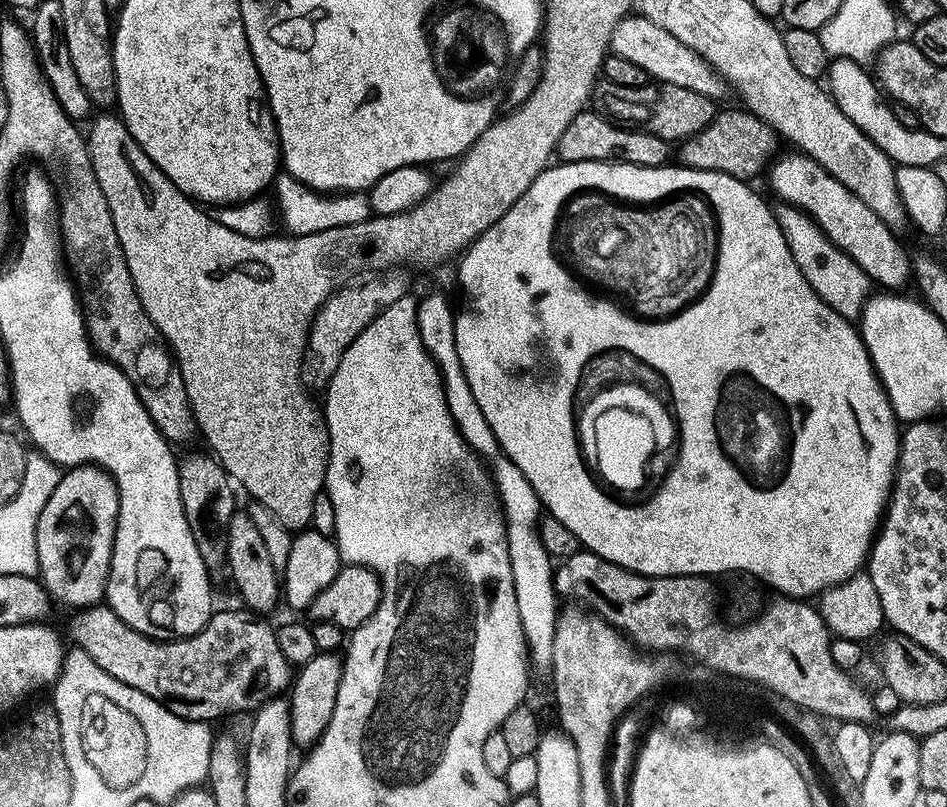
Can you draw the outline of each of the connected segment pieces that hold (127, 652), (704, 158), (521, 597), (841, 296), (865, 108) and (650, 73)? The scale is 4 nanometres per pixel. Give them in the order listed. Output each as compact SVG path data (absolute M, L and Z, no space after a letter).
M107 604L93 605L90 608L85 608L82 611L79 611L75 616L77 617L73 620L70 626L70 634L75 638L73 641L77 647L86 650L90 658L92 658L92 660L94 660L94 662L96 662L96 664L98 664L104 672L116 678L116 680L120 680L120 682L128 686L132 686L132 688L136 688L144 694L148 694L148 696L162 703L168 704L172 713L187 720L209 723L214 722L214 719L228 712L240 712L242 710L249 710L249 712L253 711L259 708L266 700L275 699L276 697L283 695L291 685L292 666L286 662L285 655L282 654L282 650L278 647L275 627L262 621L265 619L254 615L245 608L238 608L238 610L224 610L221 613L220 611L213 613L211 619L208 620L206 627L204 627L198 634L190 637L172 638L167 641L156 641L152 637L142 635L141 632L134 631L134 629L122 622L122 620L118 618L116 612L113 611L113 609Z
M741 110L719 111L710 126L681 143L680 158L683 167L702 169L707 172L722 172L745 182L756 174L763 173L773 155L774 130L764 120L751 112Z
M432 292L416 306L416 325L422 338L422 346L430 354L440 372L440 382L446 396L446 406L460 437L465 444L476 453L486 469L495 495L504 513L504 530L508 534L508 553L510 554L510 570L514 582L514 598L518 602L518 618L522 622L524 641L528 643L530 664L544 674L551 673L553 640L556 633L558 593L554 579L554 560L543 548L540 541L538 525L542 519L542 505L534 486L518 470L518 466L500 449L490 422L486 422L486 414L474 402L474 394L470 390L470 382L466 382L466 374L462 370L462 362L456 349L456 318L454 308L440 292Z
M780 206L775 209L776 220L780 223L782 234L786 238L786 246L790 246L790 254L794 262L798 262L798 270L810 282L810 286L842 318L856 322L859 321L861 312L864 311L864 303L870 295L870 281L868 275L838 246L834 246L826 238L826 234L820 227L800 209L791 206Z
M833 59L829 63L826 73L827 91L830 93L836 105L862 130L875 144L878 145L892 160L893 164L905 168L906 166L925 166L928 160L928 142L930 136L924 130L906 130L902 122L898 122L895 111L891 107L880 104L881 89L875 79L868 78L863 72L864 68L859 63L848 59Z
M639 14L622 17L618 26L614 26L614 34L608 43L611 55L622 58L643 70L645 77L661 84L686 86L686 90L694 90L707 96L709 100L723 101L726 81L718 75L697 52L690 50L674 34L662 30L662 26L654 26L650 18Z

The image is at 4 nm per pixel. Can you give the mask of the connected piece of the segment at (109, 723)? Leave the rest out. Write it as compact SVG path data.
M102 694L88 695L83 709L86 727L83 732L83 750L88 761L101 771L111 787L120 789L130 785L144 774L148 764L147 740L142 726L132 714Z

